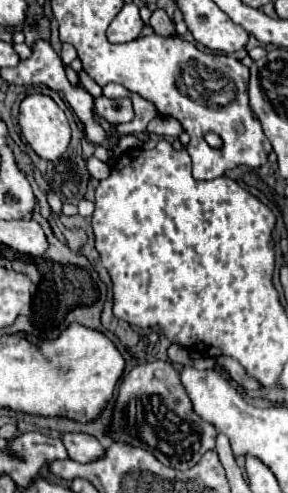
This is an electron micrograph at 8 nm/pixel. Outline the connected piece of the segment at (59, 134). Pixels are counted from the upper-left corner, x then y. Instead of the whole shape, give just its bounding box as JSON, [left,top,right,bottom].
[18,95,70,159]

